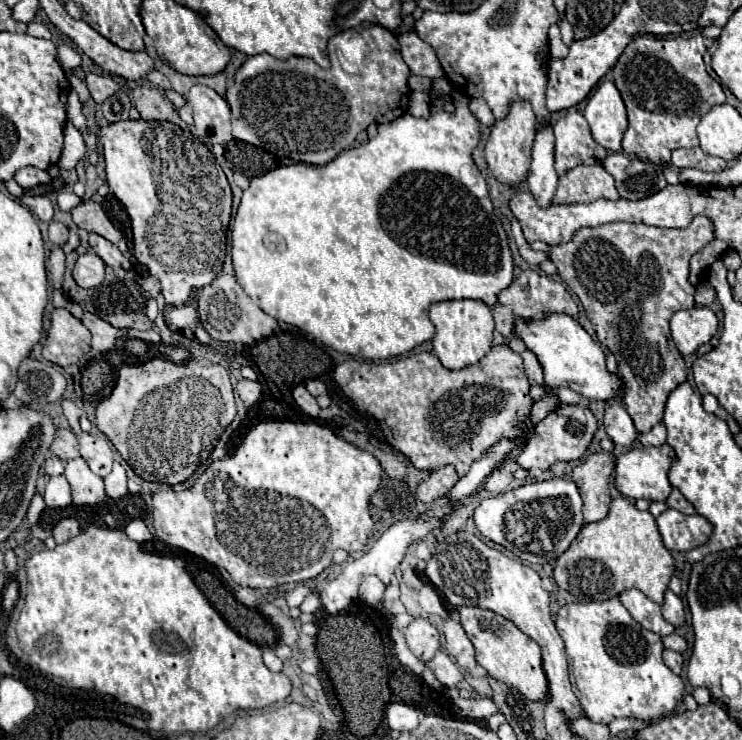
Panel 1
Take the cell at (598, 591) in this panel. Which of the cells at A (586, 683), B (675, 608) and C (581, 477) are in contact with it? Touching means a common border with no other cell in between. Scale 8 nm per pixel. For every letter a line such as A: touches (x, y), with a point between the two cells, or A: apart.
A: touches (597, 601)
B: touches (664, 596)
C: touches (601, 519)

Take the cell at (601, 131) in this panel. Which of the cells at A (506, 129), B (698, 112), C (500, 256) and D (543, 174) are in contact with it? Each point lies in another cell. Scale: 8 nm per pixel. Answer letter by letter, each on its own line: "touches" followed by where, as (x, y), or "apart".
A: apart
B: touches (626, 113)
C: apart
D: apart

